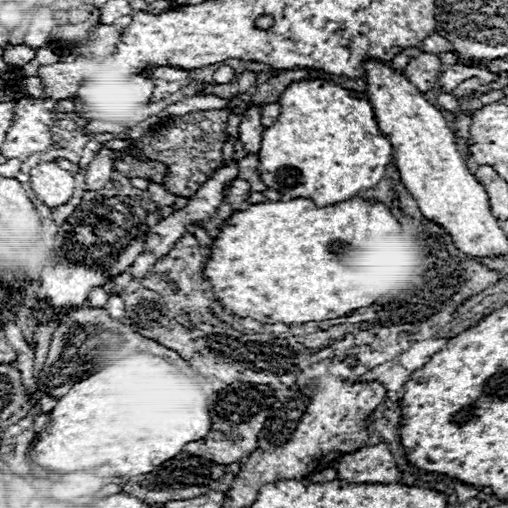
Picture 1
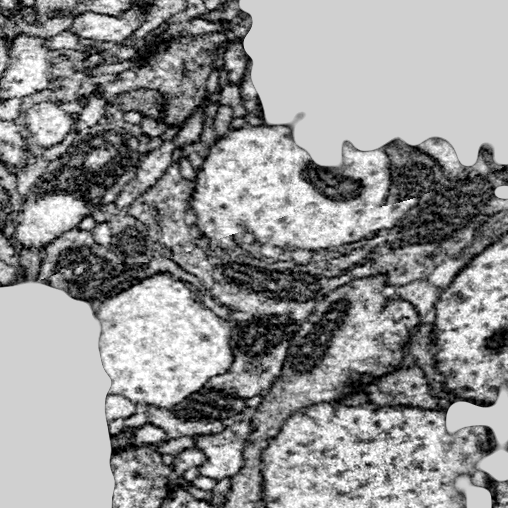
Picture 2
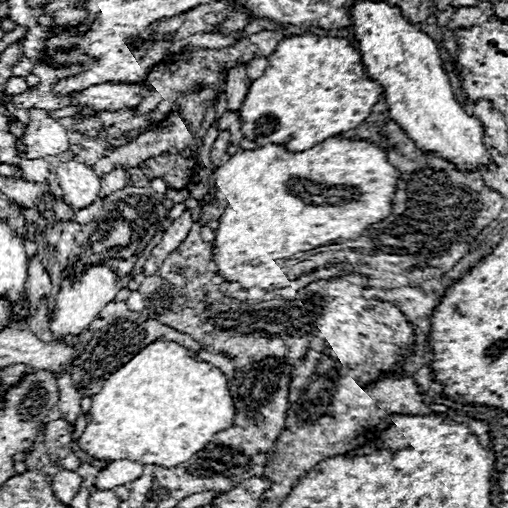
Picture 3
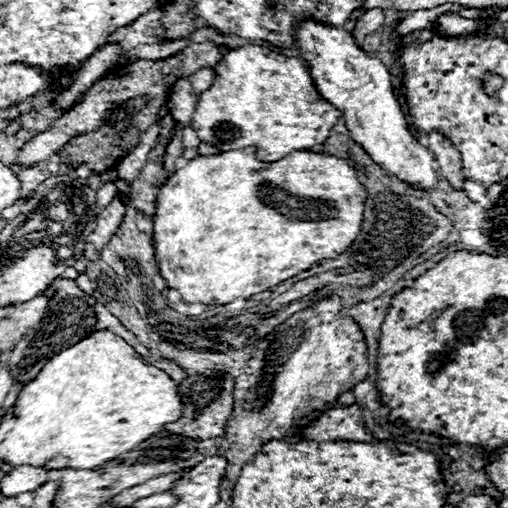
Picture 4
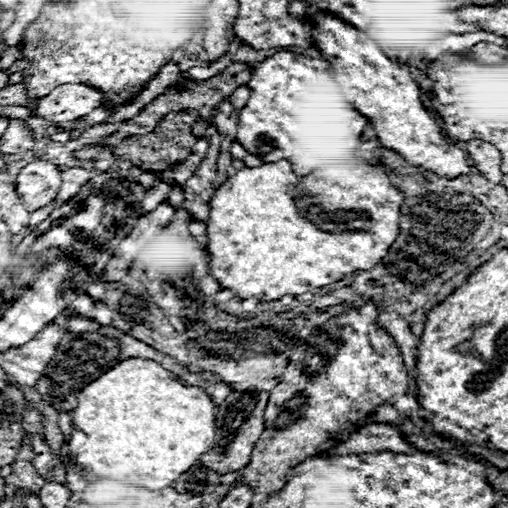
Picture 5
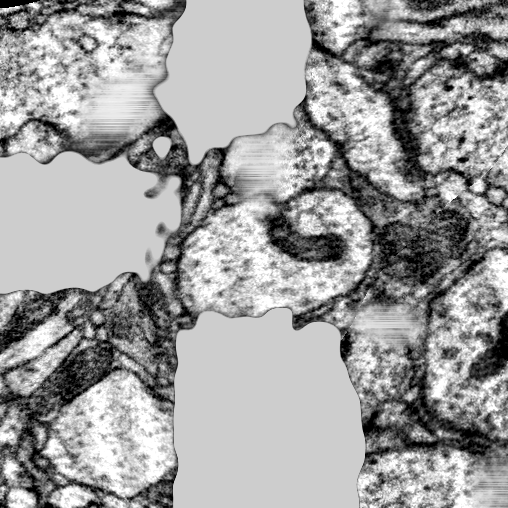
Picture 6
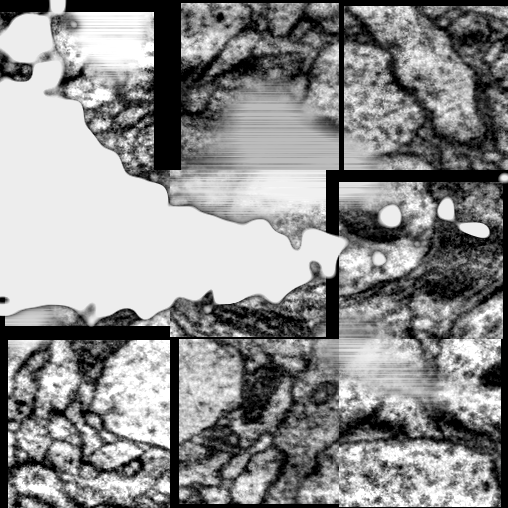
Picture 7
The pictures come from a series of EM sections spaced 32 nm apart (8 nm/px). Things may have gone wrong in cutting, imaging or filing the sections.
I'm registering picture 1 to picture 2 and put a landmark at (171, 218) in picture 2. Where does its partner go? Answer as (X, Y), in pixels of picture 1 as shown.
(188, 286)

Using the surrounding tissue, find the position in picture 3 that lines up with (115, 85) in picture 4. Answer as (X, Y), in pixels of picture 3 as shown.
(174, 70)

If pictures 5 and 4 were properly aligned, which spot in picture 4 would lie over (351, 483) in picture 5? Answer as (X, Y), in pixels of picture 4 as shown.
(310, 470)

